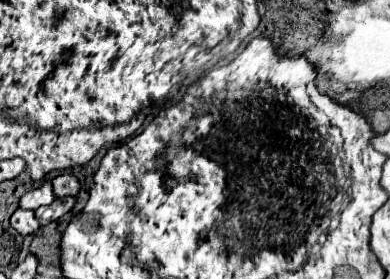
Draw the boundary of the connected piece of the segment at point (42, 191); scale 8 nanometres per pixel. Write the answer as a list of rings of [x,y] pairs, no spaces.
[[[44,181],[38,189],[28,191],[28,193],[22,195],[20,207],[22,207],[22,209],[32,209],[32,211],[36,211],[36,209],[42,207],[42,205],[50,205],[54,199],[56,199],[56,195],[52,193],[52,183],[50,183],[50,181]]]

